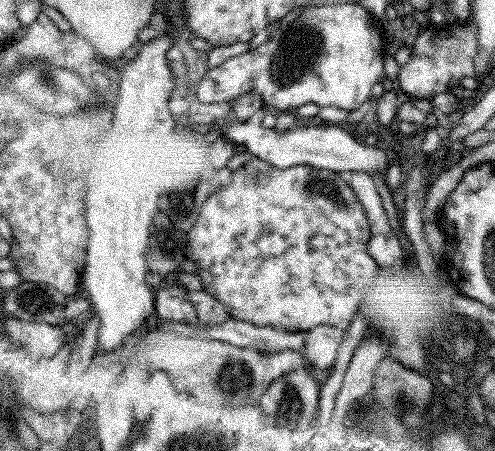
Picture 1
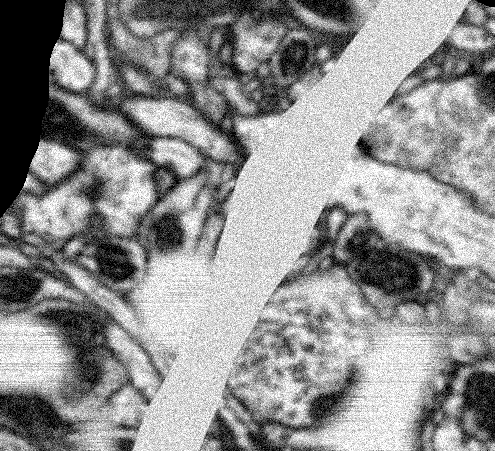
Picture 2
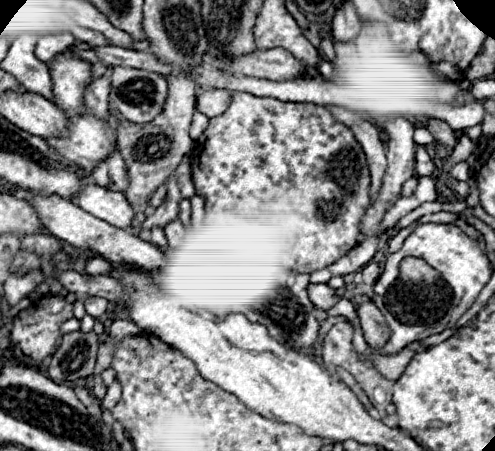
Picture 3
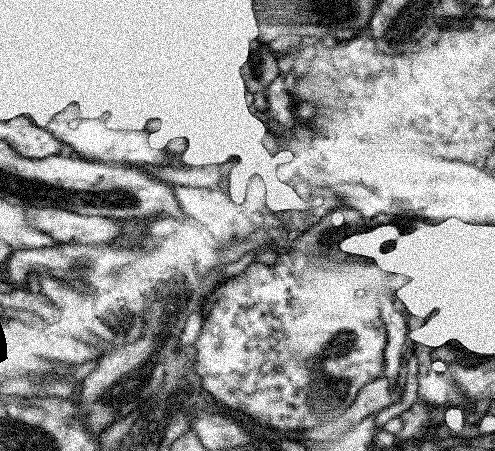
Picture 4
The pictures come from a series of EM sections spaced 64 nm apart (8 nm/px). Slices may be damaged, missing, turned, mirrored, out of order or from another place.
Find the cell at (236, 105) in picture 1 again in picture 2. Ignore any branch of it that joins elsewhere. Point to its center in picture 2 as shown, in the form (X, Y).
(463, 348)

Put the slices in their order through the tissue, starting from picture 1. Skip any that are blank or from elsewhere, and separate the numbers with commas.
1, 2, 3, 4

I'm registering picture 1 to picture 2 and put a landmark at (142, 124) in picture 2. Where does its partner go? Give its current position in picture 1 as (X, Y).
(124, 420)

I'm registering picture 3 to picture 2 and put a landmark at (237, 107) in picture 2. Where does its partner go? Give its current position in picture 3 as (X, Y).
(93, 279)

